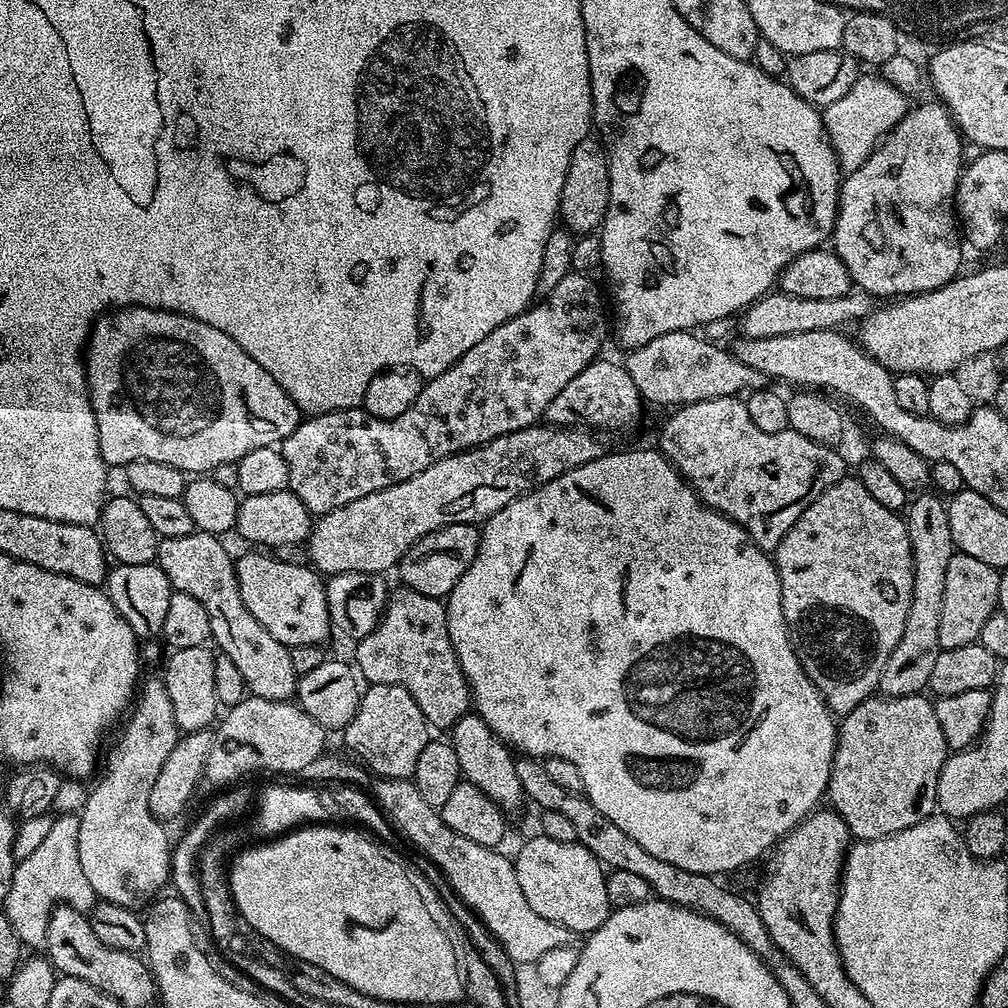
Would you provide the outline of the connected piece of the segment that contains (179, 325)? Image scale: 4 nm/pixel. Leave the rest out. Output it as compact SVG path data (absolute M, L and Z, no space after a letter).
M118 308L105 311L92 325L92 335L86 345L86 375L88 377L88 397L94 410L94 418L98 422L98 446L105 465L123 466L130 462L149 460L150 462L166 462L166 466L174 466L186 474L210 474L214 466L222 466L222 462L231 464L250 454L250 450L271 448L279 445L300 425L302 413L300 407L292 401L290 394L230 338L230 334L222 334L222 330L214 330L206 322L198 322L198 318L183 316L177 312L167 312L161 308Z

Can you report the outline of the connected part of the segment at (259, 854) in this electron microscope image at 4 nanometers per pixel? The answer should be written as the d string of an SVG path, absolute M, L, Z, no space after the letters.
M317 824L298 827L271 842L258 843L257 848L246 849L236 861L231 861L228 872L239 919L277 944L276 948L293 961L320 967L325 977L362 994L405 1006L455 1005L466 992L455 943L432 917L407 870L394 857L387 856L375 839L367 840L363 835L368 837L352 826Z

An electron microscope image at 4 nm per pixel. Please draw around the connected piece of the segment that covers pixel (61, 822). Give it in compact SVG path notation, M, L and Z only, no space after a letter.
M57 815L50 826L50 834L40 843L38 850L22 858L12 869L12 885L8 897L2 902L3 912L10 918L10 926L21 945L36 950L44 944L48 929L48 913L61 902L72 908L91 909L97 896L78 862L79 815Z

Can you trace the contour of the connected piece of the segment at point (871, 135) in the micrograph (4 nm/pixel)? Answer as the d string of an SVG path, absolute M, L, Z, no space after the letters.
M863 73L856 78L854 86L842 98L823 109L824 130L843 173L853 172L866 162L880 139L887 136L890 129L904 117L908 109L906 100L907 95L889 83L885 77Z

